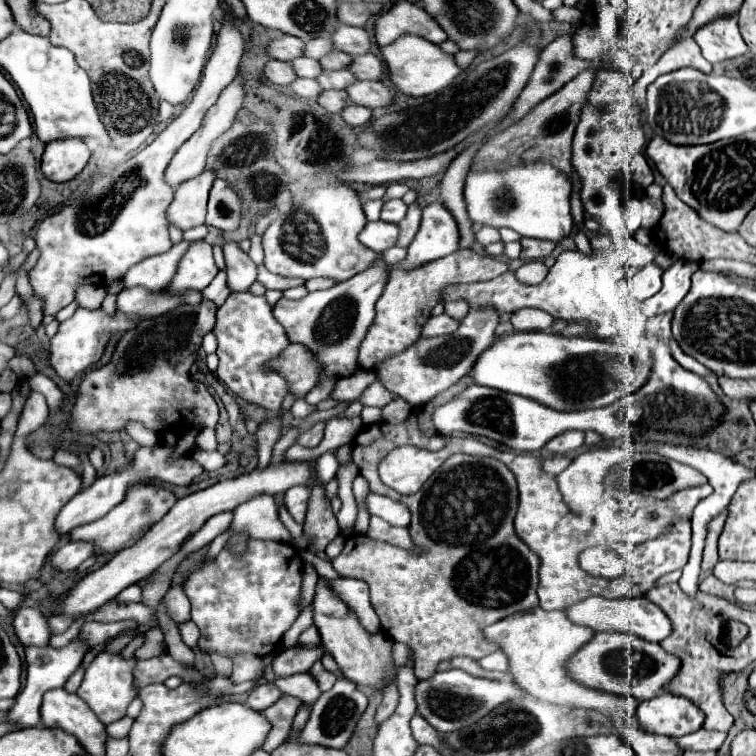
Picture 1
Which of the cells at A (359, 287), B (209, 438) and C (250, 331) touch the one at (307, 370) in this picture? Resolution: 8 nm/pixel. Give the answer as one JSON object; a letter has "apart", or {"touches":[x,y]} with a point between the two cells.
{"A":{"touches":[313,355]},"B":"apart","C":{"touches":[279,370]}}

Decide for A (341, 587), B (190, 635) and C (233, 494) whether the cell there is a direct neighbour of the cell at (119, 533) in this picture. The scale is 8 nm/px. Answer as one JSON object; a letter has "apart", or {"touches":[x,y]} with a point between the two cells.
{"A":"apart","B":"apart","C":{"touches":[148,529]}}

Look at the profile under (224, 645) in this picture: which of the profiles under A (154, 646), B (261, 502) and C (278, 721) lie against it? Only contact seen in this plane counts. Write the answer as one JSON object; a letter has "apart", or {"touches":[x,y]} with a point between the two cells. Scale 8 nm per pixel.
{"A":"apart","B":{"touches":[270,539]},"C":"apart"}

